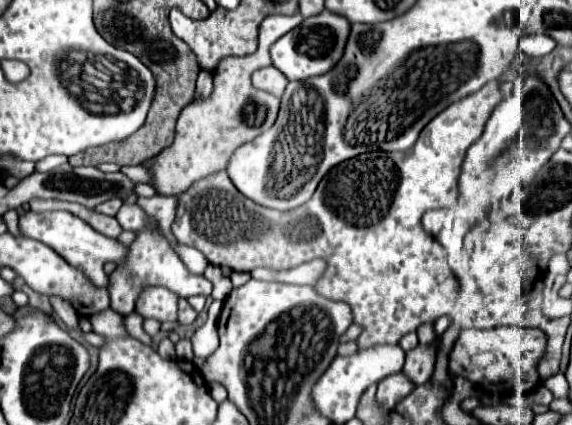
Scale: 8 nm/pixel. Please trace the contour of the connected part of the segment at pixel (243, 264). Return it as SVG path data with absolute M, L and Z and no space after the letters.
M490 81L486 83L478 93L472 93L470 97L464 97L462 101L456 101L454 105L446 107L442 113L438 113L438 117L434 117L434 121L430 121L430 125L426 125L426 129L422 129L416 145L406 151L406 153L390 153L390 159L392 161L386 161L386 153L384 151L372 151L372 153L362 153L358 155L356 159L352 161L346 161L338 167L334 167L318 185L316 193L312 195L310 201L306 201L304 205L292 209L292 211L274 211L274 209L266 209L266 207L260 207L256 203L252 203L250 199L242 197L242 193L238 193L238 189L232 185L230 177L226 173L216 173L214 177L208 177L206 181L198 181L198 185L192 185L186 193L178 195L180 203L178 203L178 213L176 213L176 219L172 223L172 233L178 241L186 243L186 245L192 245L196 247L198 251L202 251L206 255L206 259L212 263L212 265L228 265L230 269L234 271L252 271L256 267L266 267L266 269L274 269L274 271L288 271L288 269L294 269L306 261L312 261L316 257L324 259L326 261L326 271L324 275L316 281L314 289L318 295L330 299L330 301L344 301L350 305L352 309L352 319L356 325L362 327L362 333L358 337L358 349L370 349L374 345L398 345L398 341L406 335L406 333L414 333L420 325L424 323L434 323L438 317L442 315L448 315L450 309L454 307L454 301L458 297L458 281L452 273L452 269L448 267L448 261L446 261L446 251L440 243L436 243L434 237L426 235L426 231L422 229L422 215L428 211L428 209L440 209L440 207L448 207L448 205L454 205L456 197L458 197L458 173L460 173L460 165L464 161L464 155L468 151L468 147L480 139L482 131L484 131L484 125L494 109L494 105L498 105L502 101L502 95L500 95L500 89L498 89L498 81Z

